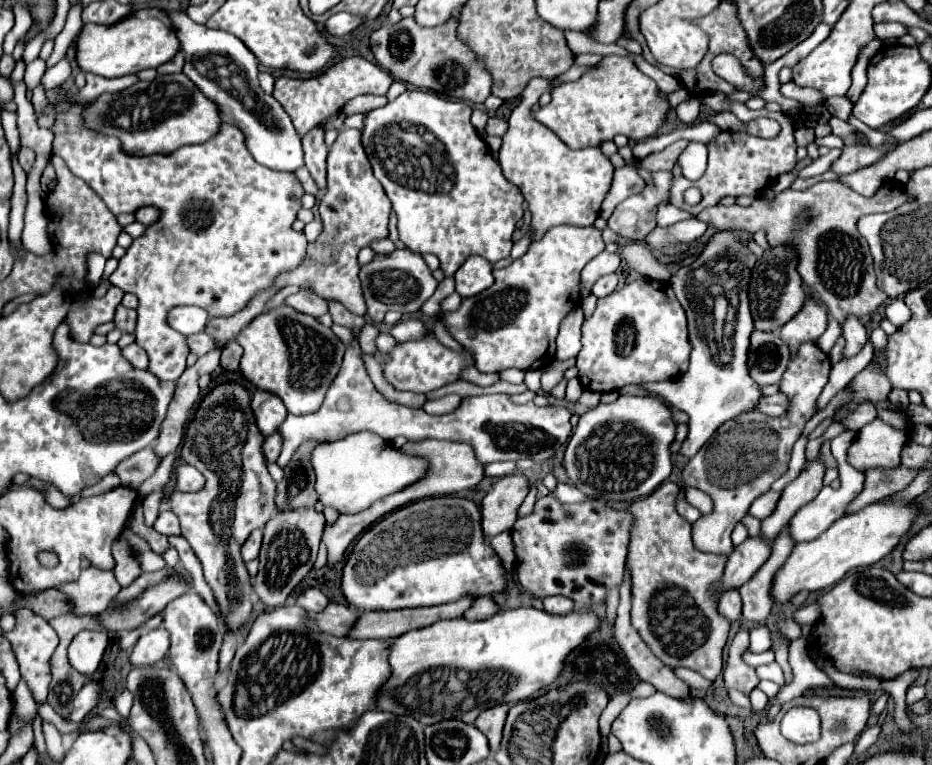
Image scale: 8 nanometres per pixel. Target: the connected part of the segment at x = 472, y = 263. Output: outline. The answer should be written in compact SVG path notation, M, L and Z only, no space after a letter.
M472 255L456 271L454 281L456 281L456 293L462 299L474 297L474 295L482 293L484 289L488 289L494 283L492 265L486 259L478 257L478 255Z

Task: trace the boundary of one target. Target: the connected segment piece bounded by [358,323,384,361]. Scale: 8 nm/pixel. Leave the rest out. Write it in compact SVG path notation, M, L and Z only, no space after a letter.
M366 323L364 325L364 329L360 331L360 335L358 335L358 343L360 343L360 347L362 347L362 351L366 351L366 353L370 353L370 355L374 355L376 359L380 359L382 361L382 353L376 353L376 347L374 347L374 339L378 337L378 329L372 325L372 323Z

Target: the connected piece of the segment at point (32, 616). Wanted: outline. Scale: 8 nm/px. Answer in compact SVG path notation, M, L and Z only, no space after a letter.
M20 609L16 613L16 629L10 633L2 633L2 635L10 641L16 661L20 665L20 673L26 679L34 699L38 703L44 703L46 695L48 695L48 685L50 685L50 659L58 645L56 631L50 627L50 623L44 617L36 615L32 609Z

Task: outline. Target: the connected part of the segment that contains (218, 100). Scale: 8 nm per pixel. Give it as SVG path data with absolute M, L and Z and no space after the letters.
M170 11L170 19L176 27L178 39L182 43L182 53L186 55L184 75L204 93L206 99L216 103L220 119L224 123L236 125L246 135L246 145L252 157L270 169L296 171L304 165L302 141L296 133L288 113L282 105L266 95L258 85L258 61L248 53L246 45L232 37L230 33L208 29L206 25L194 23L182 11Z

